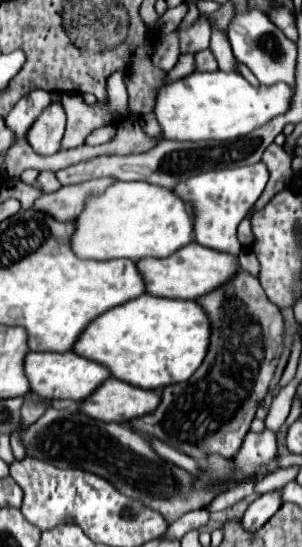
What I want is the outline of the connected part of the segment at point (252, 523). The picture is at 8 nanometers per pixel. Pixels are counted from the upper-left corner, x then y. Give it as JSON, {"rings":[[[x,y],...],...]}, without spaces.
{"rings":[[[280,489],[276,491],[270,491],[266,495],[260,495],[254,503],[250,503],[250,507],[246,509],[244,517],[242,517],[242,523],[244,527],[248,527],[248,531],[256,531],[260,529],[282,505],[282,499],[280,499]]]}

